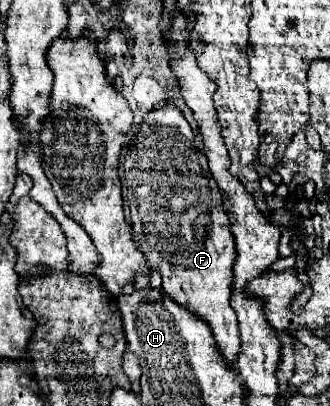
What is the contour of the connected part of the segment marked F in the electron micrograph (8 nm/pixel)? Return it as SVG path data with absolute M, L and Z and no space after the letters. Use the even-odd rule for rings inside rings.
M173 103L147 113L141 125L129 133L129 141L125 141L121 151L125 199L131 211L133 239L139 245L139 251L145 255L147 267L159 271L163 279L161 287L171 299L175 299L175 303L183 305L187 311L209 325L221 355L225 357L227 365L233 367L241 345L237 315L231 307L235 239L231 237L229 217L223 209L223 193L209 173L207 157L193 145L193 139L195 135L189 123Z

